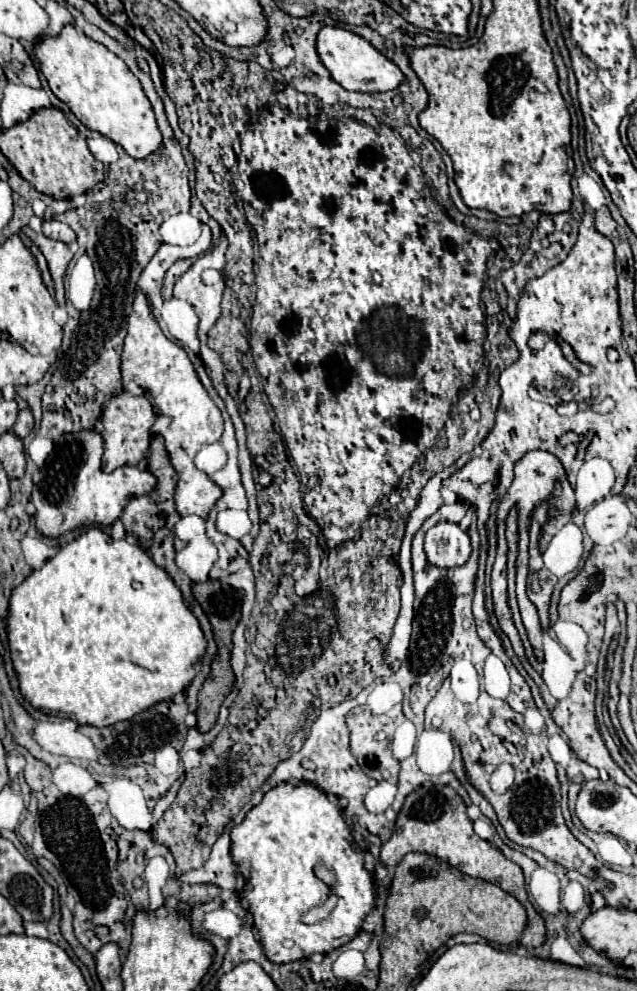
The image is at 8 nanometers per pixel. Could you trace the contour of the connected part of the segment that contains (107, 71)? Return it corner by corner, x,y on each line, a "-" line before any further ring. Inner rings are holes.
67,25
57,37
43,37
35,43
35,57
51,91
87,129
121,145
135,159
145,159
161,147
161,131
139,79
105,45
89,39
77,27

